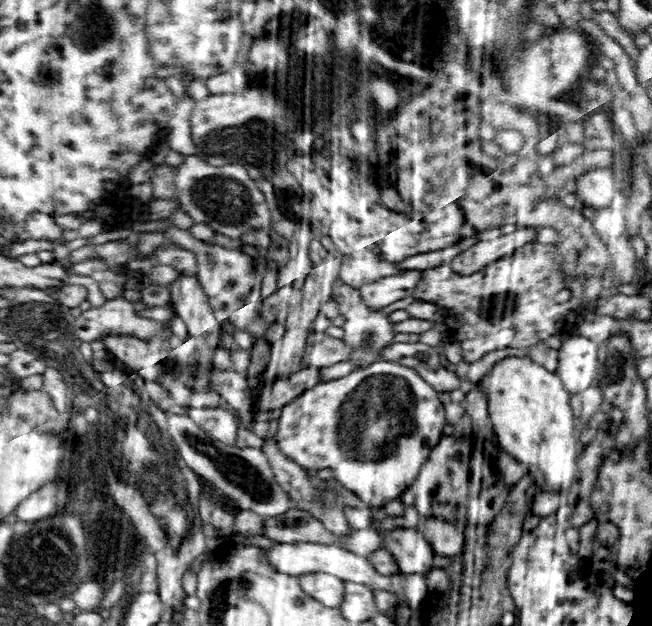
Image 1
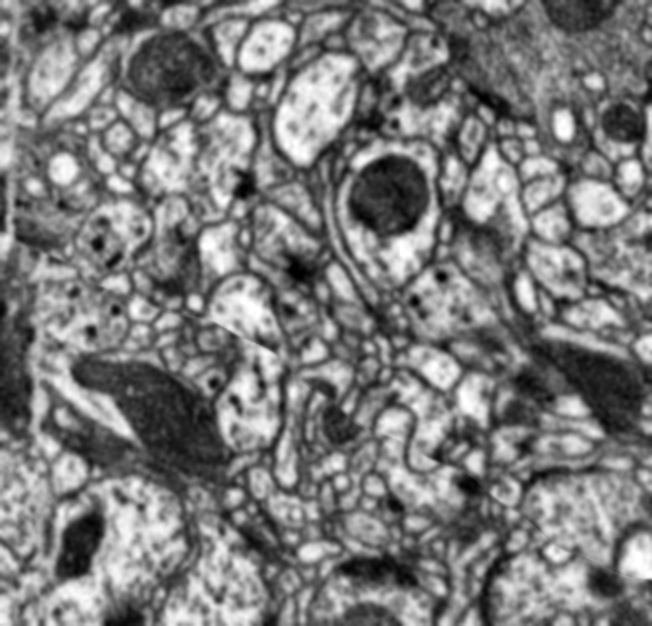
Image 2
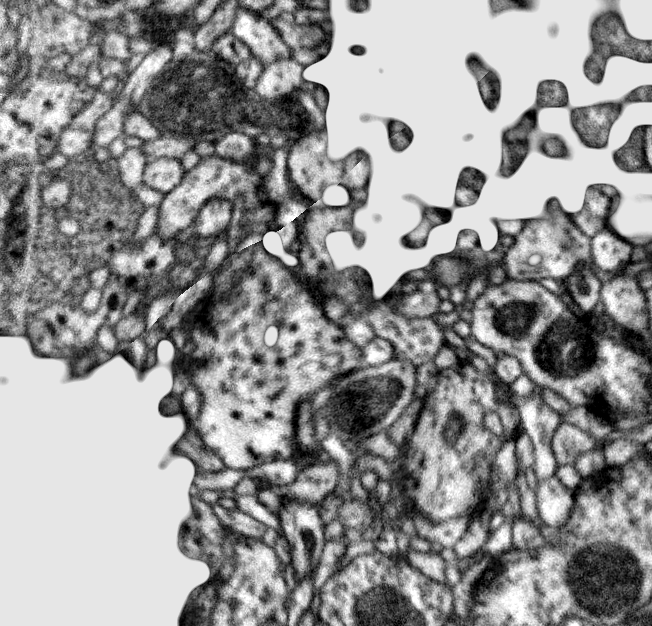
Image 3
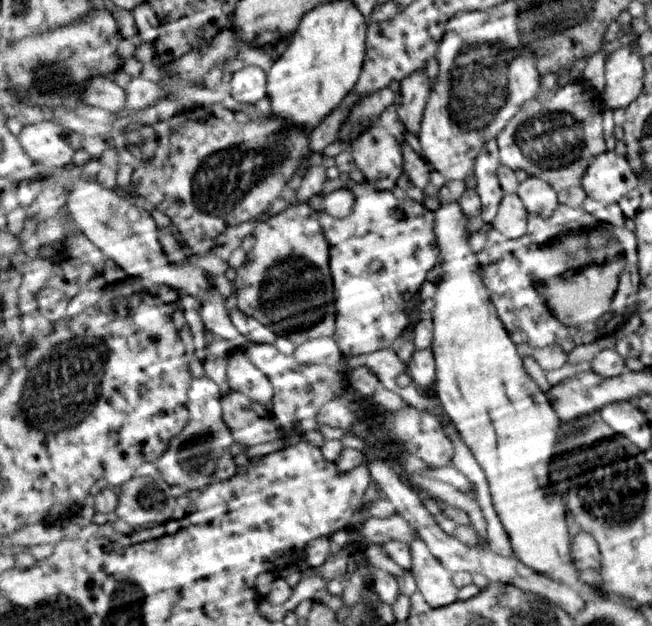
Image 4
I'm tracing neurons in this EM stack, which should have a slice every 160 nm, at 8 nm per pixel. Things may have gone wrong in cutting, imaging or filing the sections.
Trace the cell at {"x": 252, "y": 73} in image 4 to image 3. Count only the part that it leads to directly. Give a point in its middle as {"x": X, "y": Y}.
{"x": 284, "y": 77}

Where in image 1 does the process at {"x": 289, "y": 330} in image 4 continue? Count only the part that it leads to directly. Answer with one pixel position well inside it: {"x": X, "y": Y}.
{"x": 368, "y": 331}

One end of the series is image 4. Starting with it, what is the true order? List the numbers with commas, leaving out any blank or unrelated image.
4, 1, 2, 3

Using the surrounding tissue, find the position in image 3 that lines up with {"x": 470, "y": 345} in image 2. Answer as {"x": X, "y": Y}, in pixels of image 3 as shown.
{"x": 527, "y": 343}

